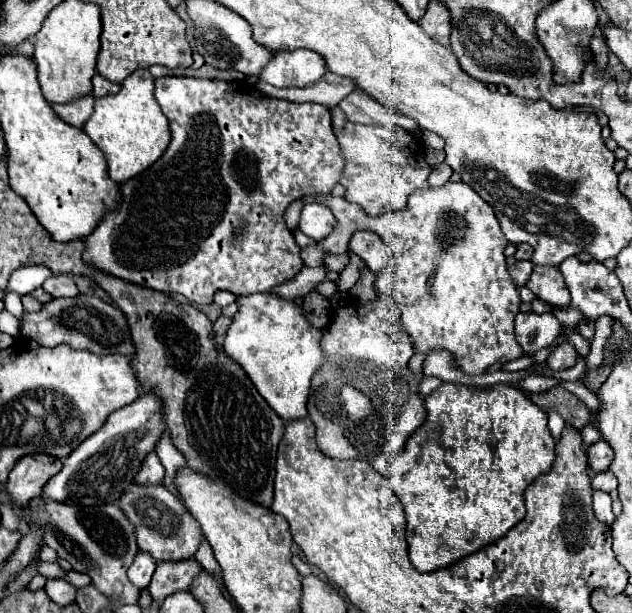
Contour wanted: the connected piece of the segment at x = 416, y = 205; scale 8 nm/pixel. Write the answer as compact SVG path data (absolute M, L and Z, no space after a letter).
M446 183L442 187L416 189L408 199L406 209L386 213L380 217L368 217L364 209L346 201L344 197L318 195L320 203L328 205L338 219L338 227L324 241L316 241L302 249L302 261L306 267L320 267L324 255L346 253L350 235L360 229L372 229L390 247L390 265L394 269L392 299L400 309L400 325L412 339L414 351L426 355L434 349L444 349L454 355L458 367L466 375L482 375L494 363L508 363L524 355L522 347L514 339L514 317L520 311L520 293L514 287L506 269L504 247L508 239L500 233L500 223L492 213L492 207L466 183Z

